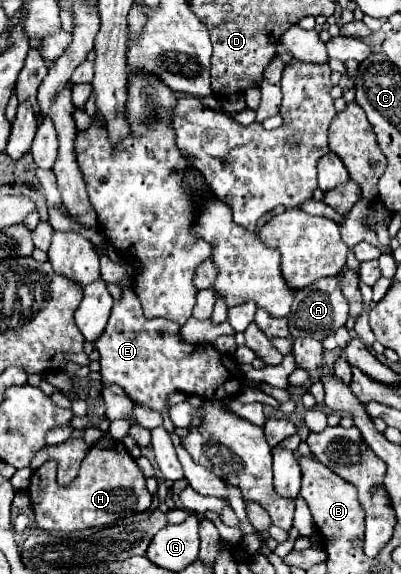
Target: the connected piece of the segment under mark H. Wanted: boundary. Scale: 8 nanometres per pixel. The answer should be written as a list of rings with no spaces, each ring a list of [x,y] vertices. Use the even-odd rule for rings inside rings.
[[[101,438],[97,444],[93,444],[81,462],[77,478],[69,486],[59,486],[55,478],[57,478],[57,462],[49,460],[39,470],[33,472],[31,486],[29,486],[29,498],[31,498],[33,512],[35,512],[35,524],[37,524],[37,528],[47,530],[47,532],[51,532],[51,530],[71,532],[71,530],[85,530],[91,526],[103,526],[103,524],[121,520],[125,516],[143,512],[151,506],[151,494],[145,486],[145,476],[143,476],[141,468],[137,466],[135,458],[125,450],[121,440]]]

